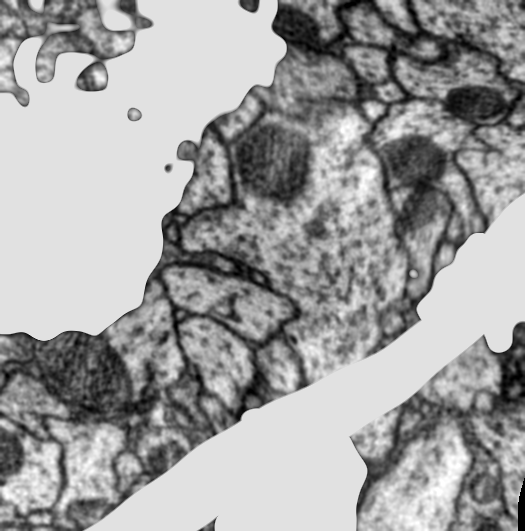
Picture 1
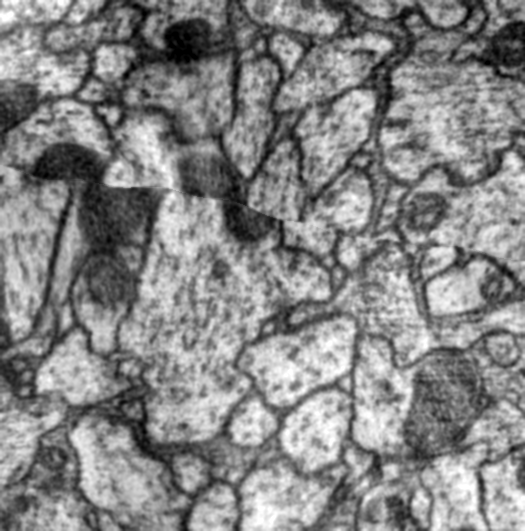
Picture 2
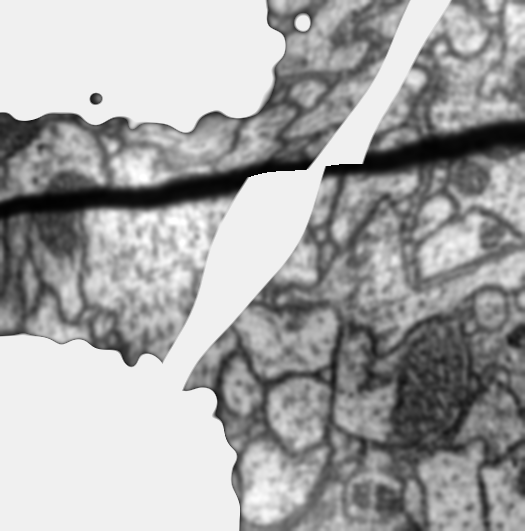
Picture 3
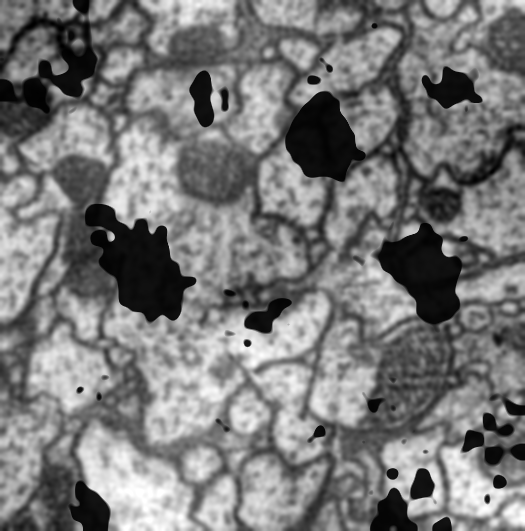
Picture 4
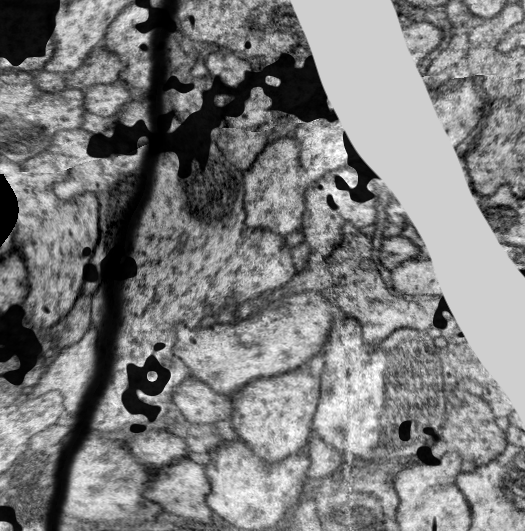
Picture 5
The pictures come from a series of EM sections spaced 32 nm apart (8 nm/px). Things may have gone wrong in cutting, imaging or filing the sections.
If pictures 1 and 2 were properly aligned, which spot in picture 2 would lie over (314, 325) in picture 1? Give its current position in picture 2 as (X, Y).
(217, 372)

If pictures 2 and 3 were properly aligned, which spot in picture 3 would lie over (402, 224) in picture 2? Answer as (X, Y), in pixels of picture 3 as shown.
(452, 188)

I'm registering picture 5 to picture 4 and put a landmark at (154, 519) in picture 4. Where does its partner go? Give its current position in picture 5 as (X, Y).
(86, 492)

